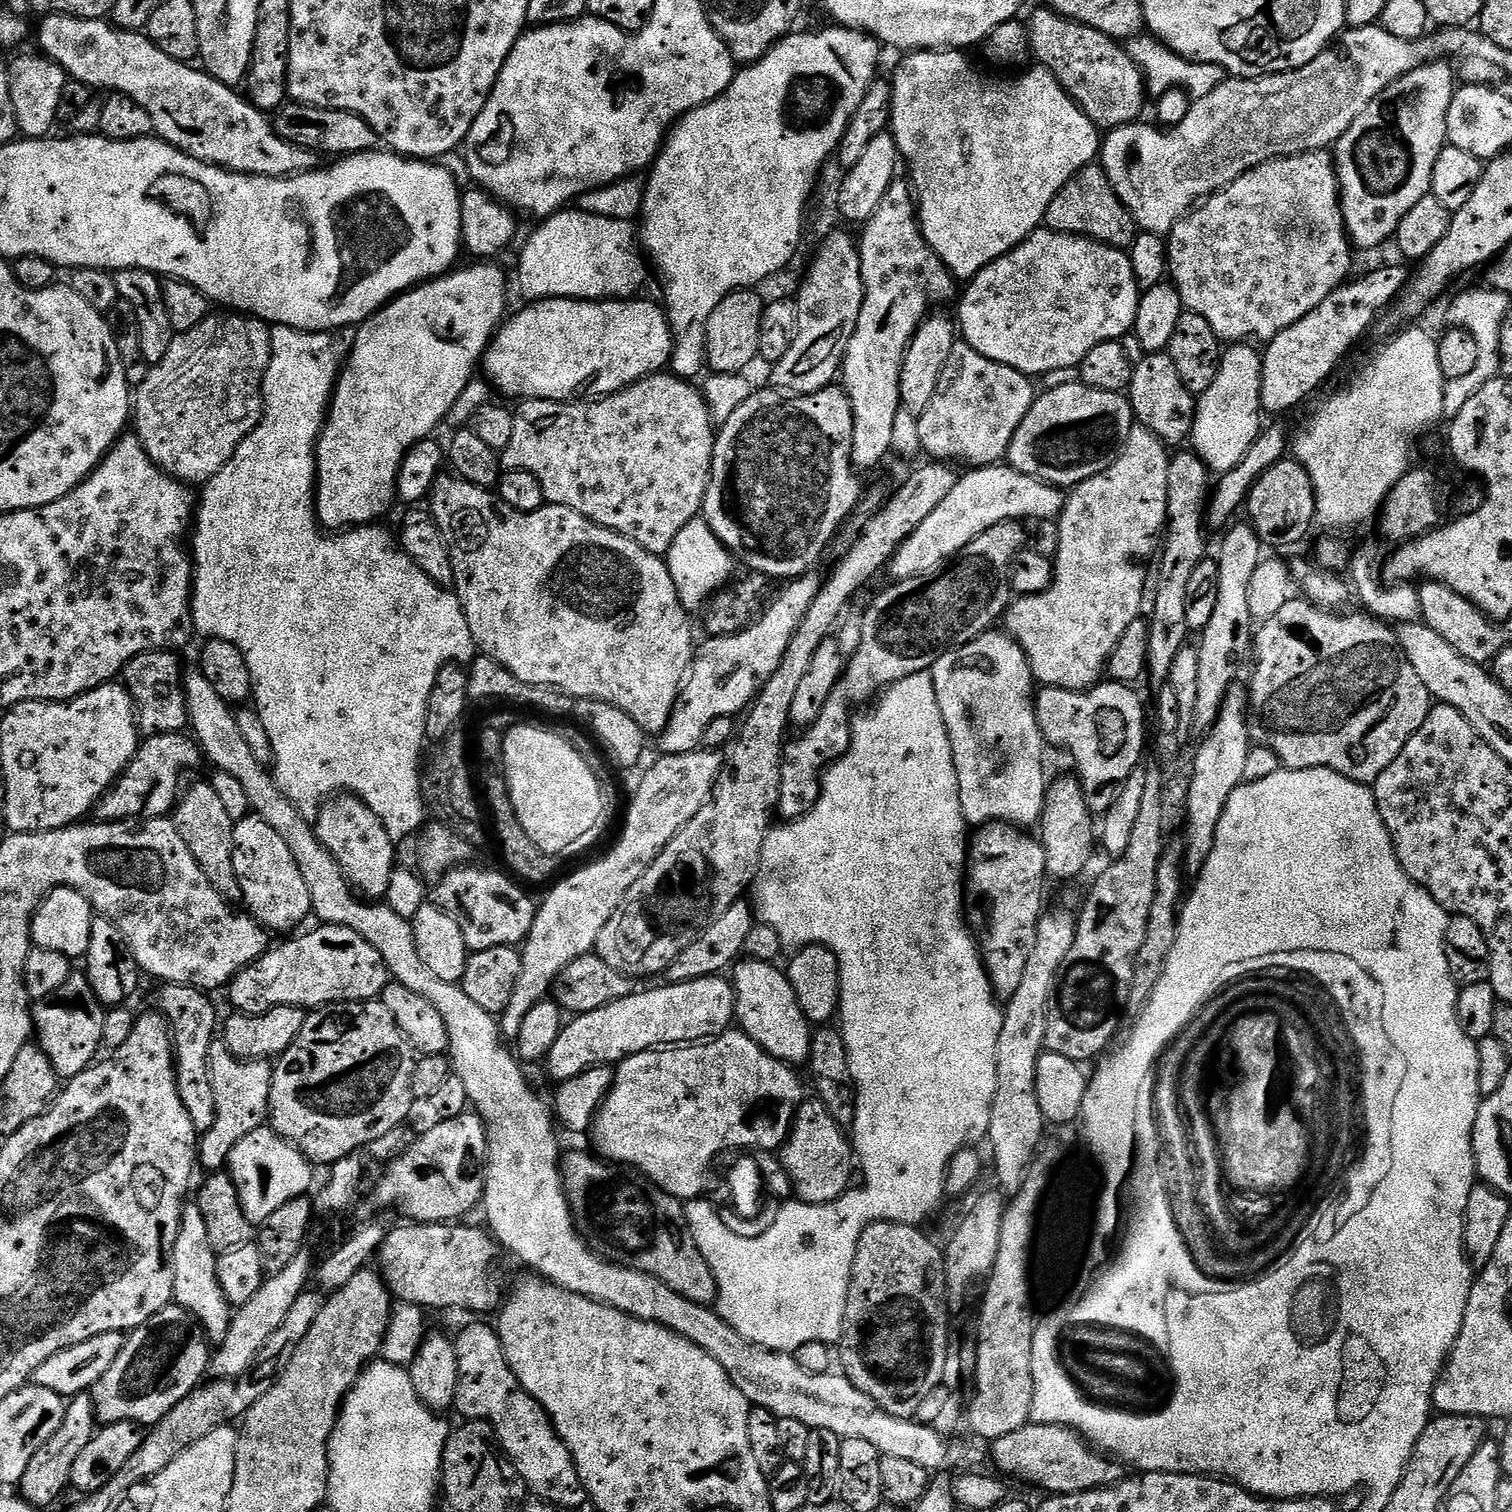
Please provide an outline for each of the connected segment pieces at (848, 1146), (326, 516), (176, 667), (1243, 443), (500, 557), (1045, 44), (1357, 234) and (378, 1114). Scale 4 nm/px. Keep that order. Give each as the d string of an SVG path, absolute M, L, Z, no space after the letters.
M819 1098L805 1099L796 1112L792 1131L782 1145L779 1153L786 1174L790 1174L794 1192L805 1205L832 1204L839 1196L849 1191L854 1168L854 1148L845 1129L826 1110Z
M476 262L473 268L453 270L447 276L438 276L427 284L418 284L415 288L404 292L401 296L391 300L386 307L375 312L372 317L355 329L352 350L347 361L340 369L340 379L336 382L336 391L330 401L328 415L324 426L320 430L320 439L316 441L314 453L314 516L325 529L347 530L371 525L388 508L388 487L393 487L398 476L400 461L409 449L415 447L420 440L427 440L433 435L436 427L444 424L444 416L466 390L466 386L477 375L478 365L483 361L492 337L496 335L502 321L505 319L508 308L508 280L496 262Z
M175 651L143 652L129 662L122 673L122 683L136 704L141 737L184 732L189 727L188 703L184 701L184 686L180 676L180 660Z
M1251 343L1233 344L1223 349L1220 369L1206 390L1196 401L1196 417L1190 437L1191 451L1208 467L1209 473L1223 474L1234 470L1260 437L1262 409L1262 366L1264 357L1255 352Z
M441 474L437 477L430 493L431 502L432 516L437 524L435 527L444 538L448 557L454 566L455 594L470 626L473 645L480 648L483 655L494 658L494 662L510 670L510 674L514 674L514 678L518 678L523 684L559 688L576 700L601 700L610 706L618 706L618 710L626 710L626 714L630 714L630 718L634 718L634 722L642 726L645 734L663 732L666 724L670 722L670 714L692 667L694 644L692 648L692 624L688 621L691 620L690 613L682 606L678 590L674 590L674 578L670 578L670 570L661 557L646 551L638 546L638 542L626 538L621 532L612 532L566 506L545 503L544 507L533 512L519 512L506 506L506 502L502 502L495 491L480 488L476 484L467 484L465 480L452 474Z
M1041 6L1029 20L1026 31L1031 53L1054 74L1073 102L1092 119L1100 130L1134 124L1144 112L1146 85L1140 67L1130 58L1123 43L1085 24L1067 20L1047 6Z
M1442 59L1433 61L1431 64L1418 66L1410 74L1406 74L1402 78L1395 80L1386 90L1382 90L1382 94L1378 94L1378 98L1374 98L1374 102L1370 102L1370 106L1366 106L1366 110L1362 110L1362 114L1358 114L1358 118L1354 118L1350 130L1346 130L1346 134L1342 134L1342 138L1336 141L1334 145L1334 163L1336 165L1336 178L1340 181L1340 205L1342 206L1342 214L1344 215L1344 228L1348 231L1349 241L1357 249L1376 248L1379 244L1386 243L1387 240L1389 243L1396 235L1398 222L1402 222L1402 218L1406 218L1406 213L1421 198L1426 198L1430 195L1434 162L1438 162L1438 154L1449 143L1447 136L1447 111L1450 110L1452 96L1455 95L1457 89L1458 76L1449 61Z
M345 1000L343 1004L326 1004L322 1008L311 1009L305 1015L304 1028L294 1038L294 1042L275 1061L272 1070L272 1085L270 1086L270 1102L268 1103L268 1120L270 1127L275 1130L281 1138L289 1140L299 1152L304 1153L313 1165L331 1166L345 1160L347 1156L359 1153L359 1148L367 1149L375 1140L381 1140L383 1136L391 1136L397 1130L396 1127L412 1112L412 1079L416 1069L418 1053L412 1047L412 1041L404 1035L404 1031L394 1022L394 1014L386 1010L386 1006L379 1000Z

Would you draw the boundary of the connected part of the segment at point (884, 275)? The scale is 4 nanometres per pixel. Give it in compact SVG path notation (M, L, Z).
M907 179L892 181L886 198L878 202L878 210L863 225L864 233L859 233L860 265L864 283L864 301L858 314L858 326L848 343L842 365L842 387L850 398L854 414L854 438L852 439L852 462L857 469L876 468L892 452L894 442L894 418L902 410L900 407L900 379L902 362L918 326L927 320L939 304L948 304L957 299L957 277L942 262L942 258L926 242L918 219L918 201Z

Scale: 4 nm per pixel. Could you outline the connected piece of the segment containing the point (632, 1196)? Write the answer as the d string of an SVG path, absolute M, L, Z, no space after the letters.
M572 1152L563 1157L564 1192L568 1195L568 1204L577 1221L596 1220L596 1228L600 1236L617 1252L623 1263L630 1268L637 1268L670 1286L682 1298L690 1298L690 1302L715 1305L718 1295L716 1279L698 1246L694 1242L694 1234L690 1234L690 1226L686 1222L684 1204L675 1196L666 1194L654 1181L627 1166L605 1162L599 1155L588 1152Z

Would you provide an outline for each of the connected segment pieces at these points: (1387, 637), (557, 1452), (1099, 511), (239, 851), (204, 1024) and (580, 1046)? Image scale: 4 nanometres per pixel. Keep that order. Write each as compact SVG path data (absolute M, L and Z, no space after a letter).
M1297 598L1286 602L1278 614L1274 614L1269 620L1263 621L1254 632L1254 652L1256 648L1256 665L1252 668L1252 681L1247 681L1248 689L1248 711L1250 713L1250 736L1257 745L1274 750L1274 754L1280 759L1281 765L1286 768L1297 768L1306 770L1307 768L1329 768L1346 778L1356 781L1358 784L1375 785L1376 779L1402 754L1402 746L1410 742L1410 738L1426 722L1434 703L1430 690L1426 690L1426 685L1422 683L1422 678L1418 678L1414 666L1406 658L1406 654L1400 649L1400 644L1396 640L1395 631L1387 632L1383 623L1372 618L1366 620L1351 620L1344 614L1329 614L1325 609L1315 607L1303 598Z
M491 1323L468 1324L460 1333L455 1333L454 1339L460 1371L455 1411L460 1411L465 1421L485 1420L496 1431L501 1448L528 1483L533 1497L546 1504L555 1504L560 1510L587 1505L588 1494L580 1484L580 1475L566 1442L556 1433L556 1427L541 1404L520 1387L506 1362L495 1327Z
M1136 426L1133 427L1128 443L1120 451L1116 461L1102 475L1082 481L1081 484L1075 485L1067 493L1064 511L1058 517L1060 541L1058 542L1058 554L1054 561L1051 586L1045 592L1013 599L1012 603L1008 605L1008 611L1002 617L1003 631L1007 632L1013 640L1016 640L1020 649L1026 654L1028 665L1032 671L1032 679L1037 685L1045 688L1061 688L1071 692L1082 692L1085 688L1096 687L1097 684L1101 683L1102 677L1105 675L1108 658L1114 650L1114 646L1118 646L1118 638L1122 638L1122 634L1126 634L1130 622L1141 619L1140 603L1143 600L1145 603L1146 600L1146 592L1144 596L1143 564L1151 558L1152 551L1154 551L1153 556L1157 551L1158 537L1165 531L1168 519L1168 483L1166 482L1166 474L1168 473L1169 459L1170 452L1166 445L1152 432L1147 432L1146 429Z
M249 814L244 819L235 821L232 833L234 834L234 870L240 879L240 894L242 904L248 907L245 908L247 915L269 933L288 931L291 933L296 930L291 928L298 927L307 916L311 917L313 910L310 886L306 886L306 878L302 876L302 870L298 868L298 862L290 852L290 846L286 846L282 834L278 834L274 826L270 826L261 816L255 814Z
M164 984L161 989L158 1008L167 1019L174 1045L176 1089L180 1092L182 1106L186 1106L186 1112L190 1114L190 1122L194 1122L197 1133L203 1134L212 1129L216 1118L214 1086L208 1065L210 1046L218 1036L216 1008L207 991L190 984Z
M720 974L687 979L681 984L668 984L665 988L648 988L645 992L634 990L626 998L618 998L598 1010L590 1010L581 1016L573 1015L560 1029L554 1046L548 1052L546 1065L549 1074L556 1082L563 1082L586 1070L597 1068L599 1064L616 1066L634 1054L656 1050L661 1046L687 1046L729 1031L736 1014L736 992L732 989L731 979Z

